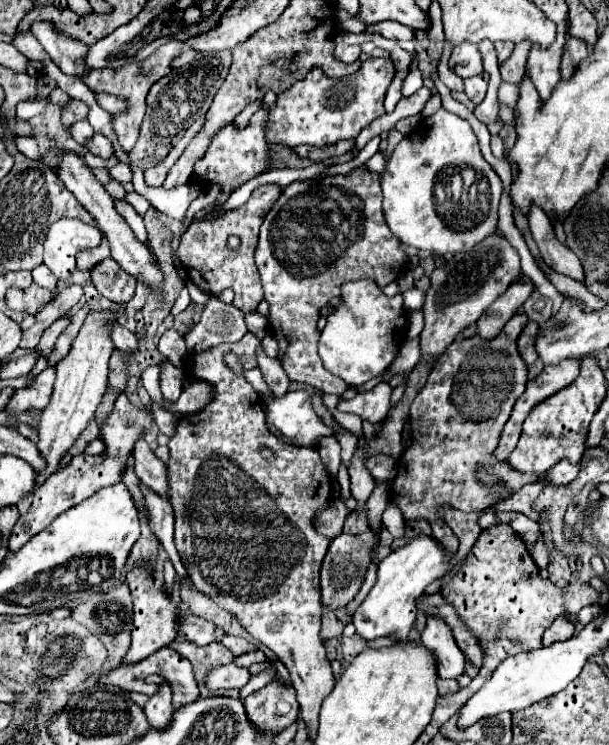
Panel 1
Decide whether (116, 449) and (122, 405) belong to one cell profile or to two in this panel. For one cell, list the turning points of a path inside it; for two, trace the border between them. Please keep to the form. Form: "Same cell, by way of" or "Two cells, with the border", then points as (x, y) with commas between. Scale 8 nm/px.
Same cell, by way of (118, 427)

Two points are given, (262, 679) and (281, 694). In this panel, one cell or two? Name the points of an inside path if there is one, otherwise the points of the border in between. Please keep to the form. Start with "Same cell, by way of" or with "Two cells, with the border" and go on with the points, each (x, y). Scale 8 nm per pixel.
Two cells, with the border (243, 701), (251, 693), (255, 693), (255, 691), (263, 689), (267, 683), (271, 683), (276, 676)

